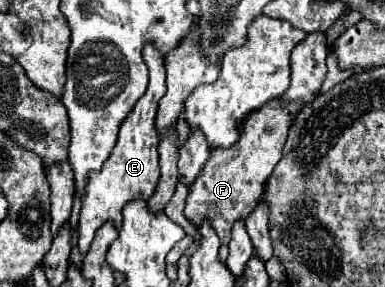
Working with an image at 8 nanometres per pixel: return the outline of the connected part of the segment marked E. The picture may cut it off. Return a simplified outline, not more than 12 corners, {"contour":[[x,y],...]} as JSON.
{"contour":[[150,44],[148,90],[122,122],[116,148],[90,174],[78,248],[124,204],[148,200],[158,184],[154,118],[166,68]]}

